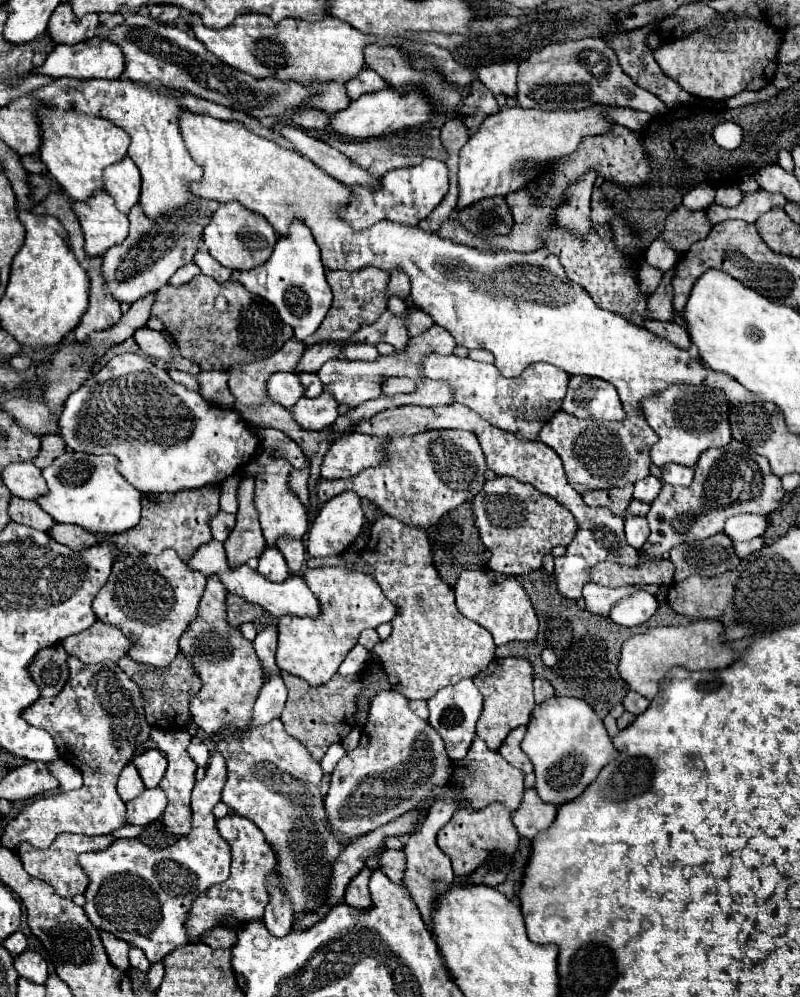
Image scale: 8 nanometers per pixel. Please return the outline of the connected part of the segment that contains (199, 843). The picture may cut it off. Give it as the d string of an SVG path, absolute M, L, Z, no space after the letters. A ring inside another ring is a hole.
M214 753L214 755L210 757L205 777L200 783L194 785L194 791L192 791L192 831L190 831L186 837L178 839L174 845L164 847L164 849L150 849L150 847L146 847L146 845L144 845L142 841L138 841L138 839L116 839L116 841L114 841L108 849L104 849L104 851L88 851L88 853L82 853L82 855L78 857L80 867L84 869L84 873L88 873L88 879L90 879L88 889L86 889L86 905L84 905L84 911L86 911L88 919L90 919L98 929L104 929L104 931L114 933L118 939L124 939L124 941L130 943L132 947L140 947L140 949L146 953L146 957L148 957L150 963L162 961L170 951L174 951L176 947L182 947L182 945L186 945L186 943L190 941L188 935L186 935L186 919L188 919L188 911L190 911L190 907L192 907L192 901L194 901L200 893L204 893L208 887L218 885L218 883L222 883L222 881L226 881L226 879L230 877L230 845L220 837L220 833L218 833L218 829L216 829L216 817L214 817L214 813L212 813L214 805L220 801L220 791L222 791L224 783L226 783L225 761L218 753Z

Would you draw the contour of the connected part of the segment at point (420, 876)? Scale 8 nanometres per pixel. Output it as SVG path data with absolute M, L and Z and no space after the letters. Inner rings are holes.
M448 795L446 799L436 799L436 803L432 805L432 809L428 811L426 819L422 821L422 825L418 827L418 831L414 831L414 835L408 837L406 845L404 845L404 853L406 853L406 875L402 879L402 887L410 893L410 899L418 905L420 913L422 913L422 919L426 923L426 927L430 929L432 923L430 923L430 915L434 911L434 895L436 895L436 889L434 889L434 881L446 881L448 885L454 881L454 873L452 873L452 865L450 865L450 859L448 855L444 855L438 845L436 845L436 833L452 819L452 813L462 807L462 801L458 797Z

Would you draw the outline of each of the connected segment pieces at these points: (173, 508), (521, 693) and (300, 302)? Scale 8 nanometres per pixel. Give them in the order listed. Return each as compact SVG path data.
M220 483L218 485L206 485L190 491L178 491L174 495L160 493L160 495L142 495L142 519L140 523L118 535L104 535L106 541L114 543L122 555L130 555L132 551L144 553L144 555L158 555L164 549L174 549L180 559L188 559L200 545L212 539L210 533L210 519L220 511L218 507L220 499Z
M504 657L504 659L494 659L490 665L480 671L472 681L480 689L484 697L484 707L482 715L476 723L476 733L486 741L486 745L492 751L498 751L502 745L504 737L530 721L530 713L534 709L534 693L532 693L532 679L534 679L534 669L528 659L524 657Z
M294 221L288 235L276 241L270 261L250 271L234 271L232 281L242 283L248 291L266 301L274 301L280 319L294 329L294 337L300 341L306 341L320 327L332 303L332 291L326 283L326 271L318 255L318 245L310 229L300 221Z

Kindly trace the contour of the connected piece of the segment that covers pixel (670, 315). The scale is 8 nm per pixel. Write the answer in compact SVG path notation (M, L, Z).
M674 269L664 273L660 287L648 297L648 315L652 319L658 319L658 321L672 321L674 319L672 279L674 279Z

